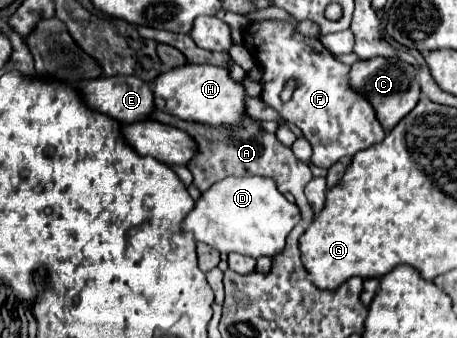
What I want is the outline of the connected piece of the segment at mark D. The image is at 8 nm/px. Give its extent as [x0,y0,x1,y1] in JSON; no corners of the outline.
[182,177,300,257]

